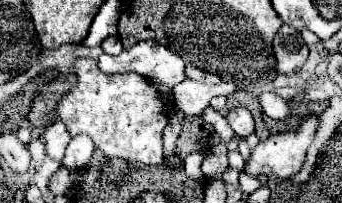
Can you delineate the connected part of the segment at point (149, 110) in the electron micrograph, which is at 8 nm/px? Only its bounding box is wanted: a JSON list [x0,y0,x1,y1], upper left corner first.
[56,59,173,165]

